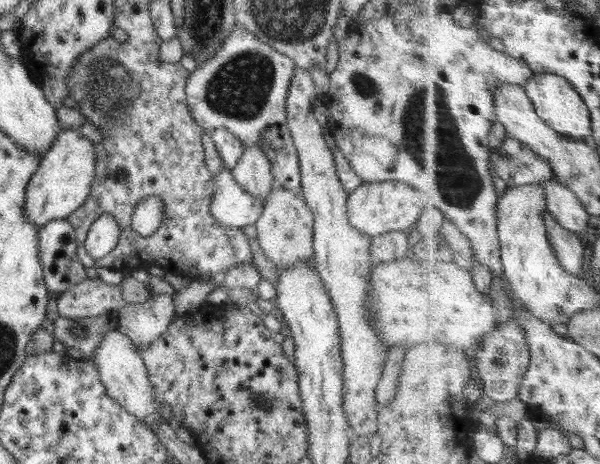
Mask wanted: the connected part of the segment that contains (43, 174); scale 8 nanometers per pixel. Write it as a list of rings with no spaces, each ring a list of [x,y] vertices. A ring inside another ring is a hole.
[[[62,129],[55,137],[51,147],[43,154],[38,170],[31,176],[31,181],[25,188],[25,202],[23,211],[31,223],[41,228],[47,222],[55,219],[65,219],[81,206],[87,196],[91,194],[91,184],[95,181],[97,157],[95,157],[95,145],[91,139],[87,139],[79,129]]]

